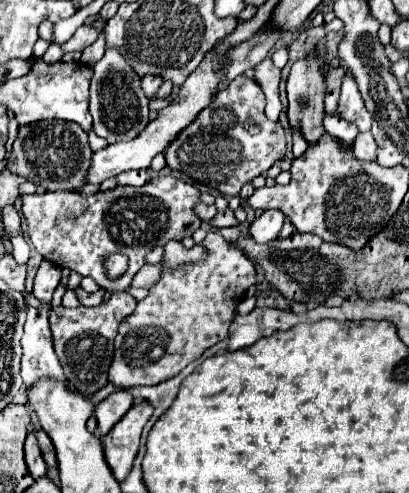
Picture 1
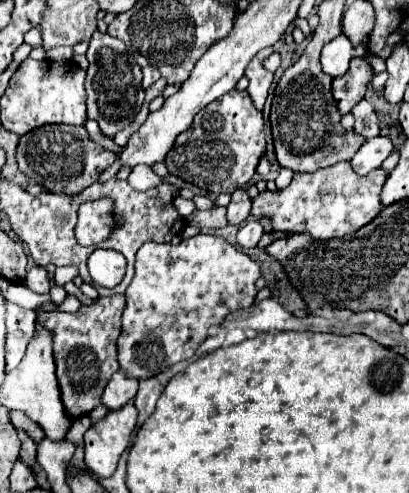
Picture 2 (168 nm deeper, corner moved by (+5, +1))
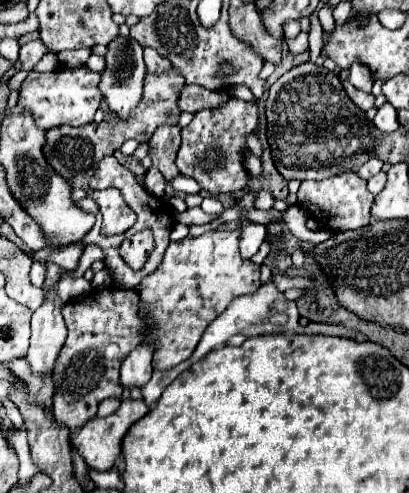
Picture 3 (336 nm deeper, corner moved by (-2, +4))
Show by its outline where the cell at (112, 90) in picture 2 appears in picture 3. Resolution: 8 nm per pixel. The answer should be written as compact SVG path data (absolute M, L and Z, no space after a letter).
M116 36L112 40L112 44L108 44L108 52L104 56L106 58L106 68L100 76L98 88L104 96L106 110L110 114L120 116L122 120L126 120L142 100L142 86L144 86L144 76L146 76L146 64L144 64L142 52L144 52L144 48L140 44L136 44L136 40Z

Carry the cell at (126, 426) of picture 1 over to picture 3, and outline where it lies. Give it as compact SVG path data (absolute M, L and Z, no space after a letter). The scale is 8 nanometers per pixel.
M126 398L126 400L122 400L120 408L114 414L110 414L106 418L88 420L88 424L84 424L78 432L72 434L72 444L78 448L78 452L84 456L84 460L88 462L90 468L110 470L116 464L118 456L122 454L122 440L124 440L126 432L132 428L132 424L136 424L146 414L148 414L148 406L144 404L144 400Z

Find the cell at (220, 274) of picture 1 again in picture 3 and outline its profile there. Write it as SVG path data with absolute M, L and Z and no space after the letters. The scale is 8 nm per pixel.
M242 228L232 230L232 232L212 230L212 232L206 232L196 238L186 236L180 242L170 242L158 268L140 282L140 292L138 292L140 294L140 312L138 314L140 314L142 322L146 324L142 342L152 344L152 348L154 348L154 356L152 356L154 370L170 370L170 368L178 366L180 362L184 362L186 358L190 358L190 354L198 346L206 326L216 316L220 316L234 298L252 294L262 286L260 266L254 264L252 260L246 260L240 256L240 232L242 232Z

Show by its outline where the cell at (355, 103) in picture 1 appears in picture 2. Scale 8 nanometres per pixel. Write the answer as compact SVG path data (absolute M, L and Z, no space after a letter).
M361 101L353 111L355 115L355 131L365 135L367 139L369 137L377 137L381 133L381 121L377 117L377 111L375 111L375 105L371 101Z

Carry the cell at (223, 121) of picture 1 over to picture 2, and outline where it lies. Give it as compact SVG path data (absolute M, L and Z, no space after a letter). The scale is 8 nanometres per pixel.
M233 89L197 113L193 127L177 137L173 151L169 151L165 159L165 165L171 175L193 183L207 193L219 195L245 187L255 175L255 167L263 153L263 115L255 109L247 91Z

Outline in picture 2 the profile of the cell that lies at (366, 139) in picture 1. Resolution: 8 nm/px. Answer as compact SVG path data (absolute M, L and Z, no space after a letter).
M373 137L369 139L357 153L355 157L351 159L351 165L353 165L353 171L357 175L367 175L371 173L373 169L379 169L381 163L389 157L389 153L393 151L393 143L389 137Z

